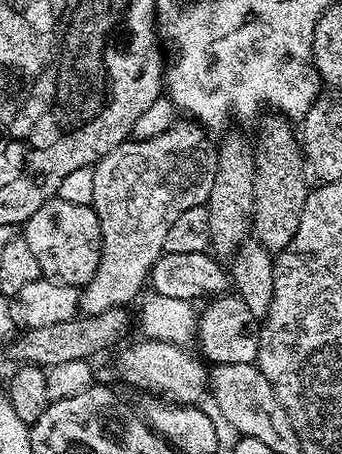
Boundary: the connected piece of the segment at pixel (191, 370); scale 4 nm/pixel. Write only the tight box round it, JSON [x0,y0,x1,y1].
[117,340,206,405]

